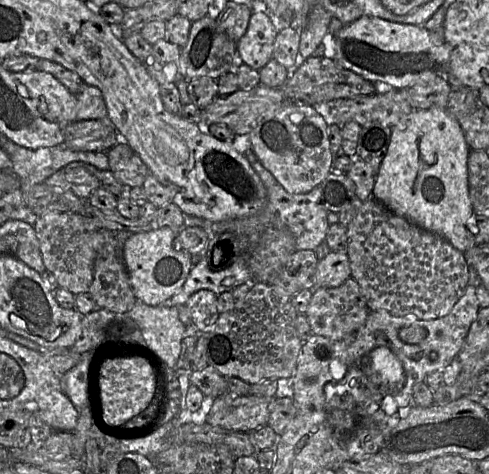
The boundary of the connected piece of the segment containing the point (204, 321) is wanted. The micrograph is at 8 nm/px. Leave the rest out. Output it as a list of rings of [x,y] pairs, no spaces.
[[[202,289],[193,293],[186,302],[193,324],[201,333],[208,333],[219,318],[218,295],[211,290]]]

